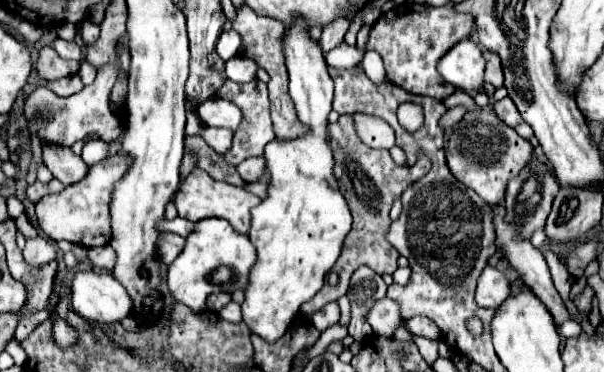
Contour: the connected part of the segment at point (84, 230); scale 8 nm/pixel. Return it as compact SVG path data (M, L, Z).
M115 154L109 156L107 160L95 164L89 168L89 174L77 182L67 186L59 194L43 196L35 204L37 212L37 222L41 230L51 238L51 240L67 240L85 248L91 246L105 246L107 236L111 238L111 216L109 216L109 204L111 204L111 194L113 194L113 184L123 178L123 174L131 166L131 156L129 154Z

